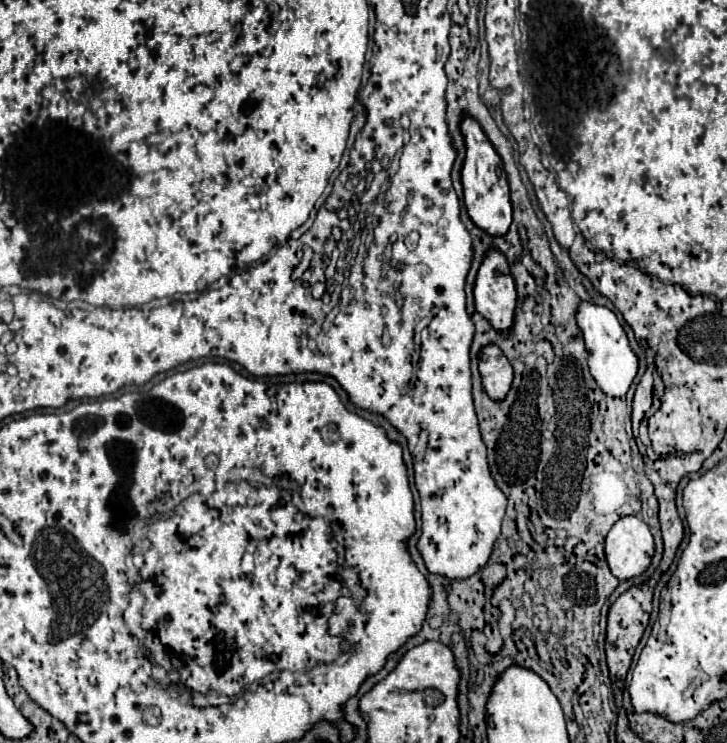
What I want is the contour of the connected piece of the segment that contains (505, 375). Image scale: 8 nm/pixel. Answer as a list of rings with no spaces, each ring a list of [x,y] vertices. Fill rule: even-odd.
[[[491,343],[479,351],[479,373],[487,395],[495,401],[505,399],[513,381],[513,367],[497,345]]]

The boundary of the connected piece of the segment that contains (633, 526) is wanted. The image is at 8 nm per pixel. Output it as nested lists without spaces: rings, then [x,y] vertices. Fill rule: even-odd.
[[[637,515],[621,517],[605,539],[607,563],[617,579],[641,575],[651,565],[653,549],[653,535]]]

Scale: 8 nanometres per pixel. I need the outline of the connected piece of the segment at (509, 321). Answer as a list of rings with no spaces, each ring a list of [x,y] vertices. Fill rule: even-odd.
[[[487,251],[475,279],[475,309],[499,331],[513,325],[517,291],[507,257],[501,251]]]

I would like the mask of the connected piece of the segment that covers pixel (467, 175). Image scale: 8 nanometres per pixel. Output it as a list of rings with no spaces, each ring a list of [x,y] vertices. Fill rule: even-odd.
[[[465,115],[459,123],[463,141],[465,141],[465,163],[461,169],[461,183],[463,183],[463,197],[469,217],[477,227],[487,231],[489,235],[505,235],[511,225],[511,201],[509,201],[509,183],[501,163],[501,157],[495,153],[493,145],[485,137],[479,123]]]

